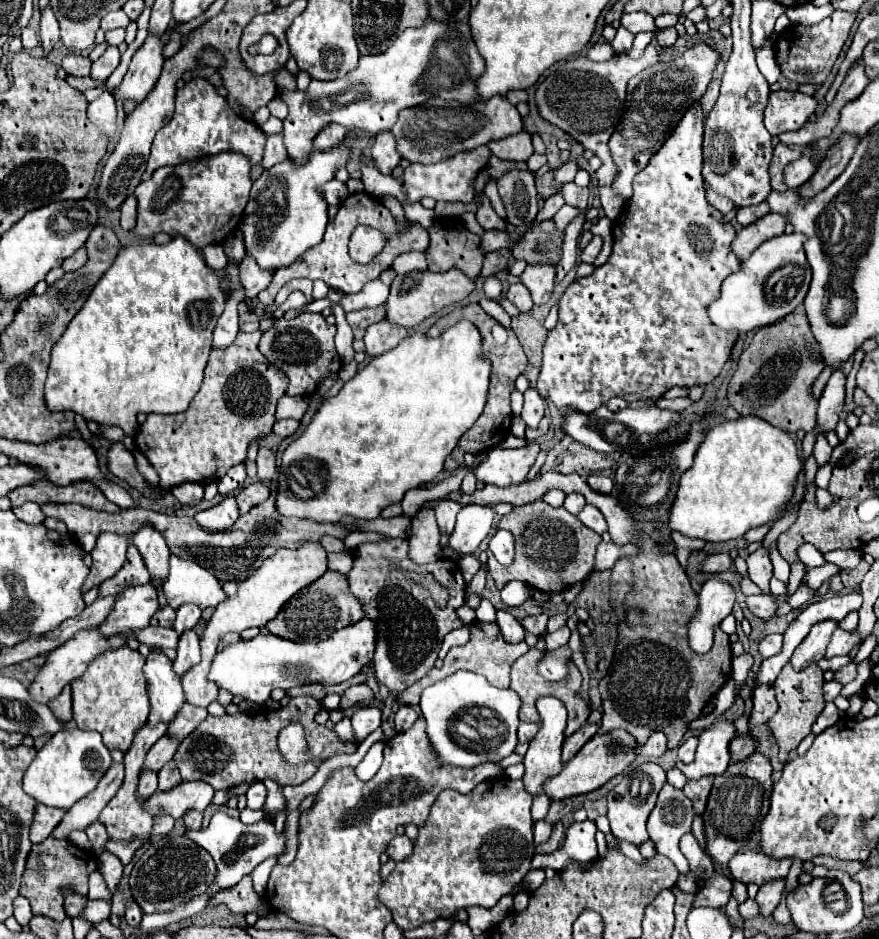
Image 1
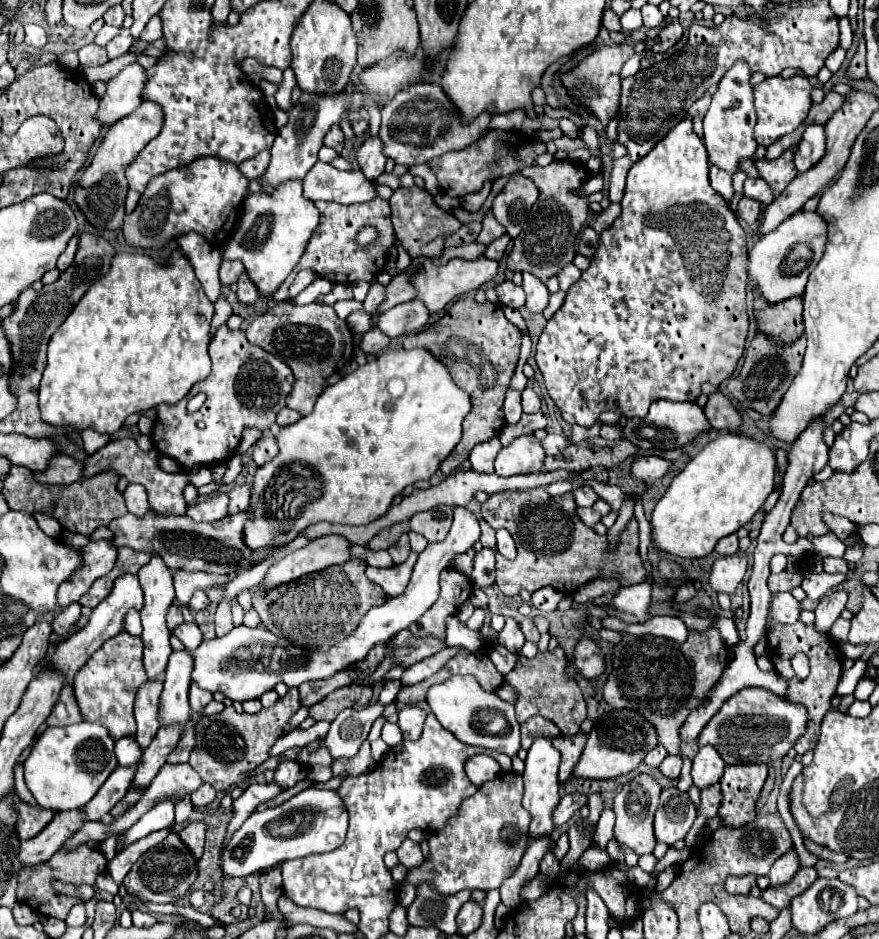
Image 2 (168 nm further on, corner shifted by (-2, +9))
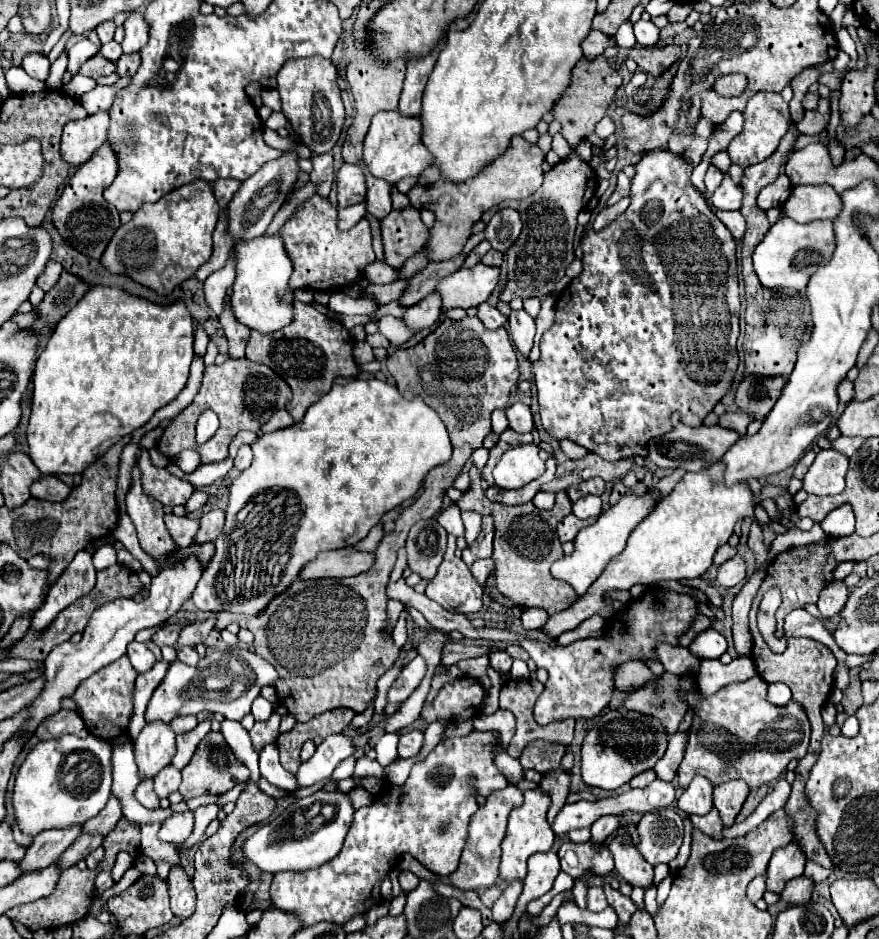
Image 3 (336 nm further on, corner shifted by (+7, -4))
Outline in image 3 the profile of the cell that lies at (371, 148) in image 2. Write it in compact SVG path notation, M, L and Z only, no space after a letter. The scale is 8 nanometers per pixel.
M344 163L336 175L338 207L362 203L366 199L366 177L360 167Z

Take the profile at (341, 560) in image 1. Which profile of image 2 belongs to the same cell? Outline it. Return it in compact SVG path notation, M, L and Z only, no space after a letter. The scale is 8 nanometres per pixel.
M411 552L409 558L403 564L397 564L393 568L389 568L387 572L383 572L383 568L367 566L367 576L375 584L379 584L389 596L399 596L405 590L409 578L411 578L411 572L413 572L413 566L417 562L417 556L419 556L417 552Z

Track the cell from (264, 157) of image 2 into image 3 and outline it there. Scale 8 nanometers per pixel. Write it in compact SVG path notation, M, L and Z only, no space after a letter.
M220 179L220 181L212 183L214 197L222 209L226 209L226 205L230 203L230 199L238 187L240 187L240 181L236 181L236 179Z

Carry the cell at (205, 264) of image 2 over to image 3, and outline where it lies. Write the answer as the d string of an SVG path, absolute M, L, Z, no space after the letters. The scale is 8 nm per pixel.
M198 329L194 337L194 355L206 355L206 345L208 345L208 335Z

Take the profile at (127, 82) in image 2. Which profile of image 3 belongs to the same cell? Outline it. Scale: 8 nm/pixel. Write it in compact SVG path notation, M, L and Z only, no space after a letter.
M108 113L88 115L84 121L68 123L64 127L64 135L60 143L62 159L72 167L84 165L106 141L108 123L110 123Z

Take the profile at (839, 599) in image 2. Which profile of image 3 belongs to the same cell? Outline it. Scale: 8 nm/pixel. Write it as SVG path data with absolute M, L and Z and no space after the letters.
M832 581L828 583L828 587L824 587L824 591L820 591L820 599L816 605L822 615L834 617L842 611L846 599L848 599L848 587L844 585L844 581Z

